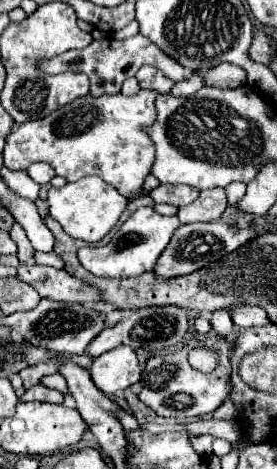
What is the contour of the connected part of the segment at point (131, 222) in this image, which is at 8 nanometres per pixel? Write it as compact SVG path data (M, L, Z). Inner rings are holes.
M141 207L119 227L119 231L113 235L109 245L81 247L77 251L77 257L87 271L99 277L137 277L139 273L153 271L153 265L159 259L159 253L163 253L163 249L171 241L171 235L175 233L177 227L179 227L177 217L165 217L151 207Z

